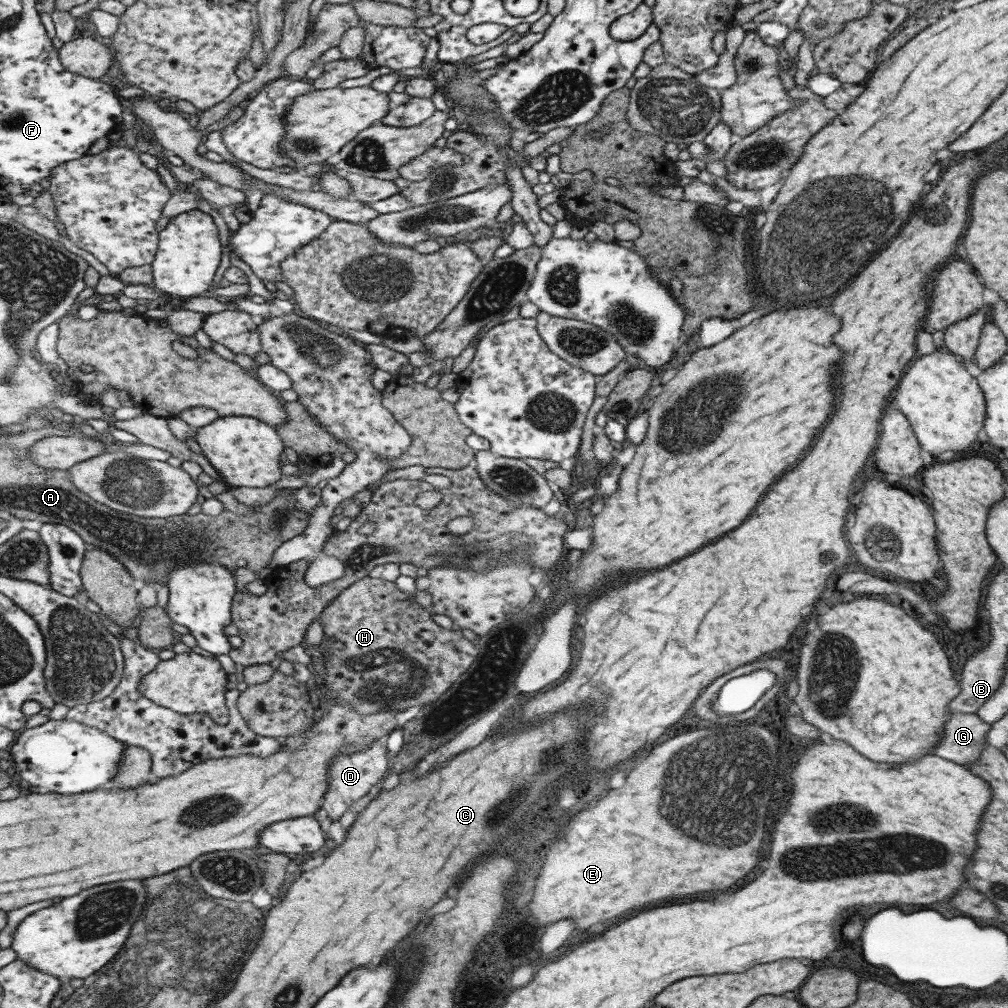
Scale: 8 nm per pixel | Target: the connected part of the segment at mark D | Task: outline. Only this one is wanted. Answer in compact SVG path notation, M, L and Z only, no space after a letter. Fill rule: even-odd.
M374 740L368 747L353 751L351 754L341 754L333 757L328 762L326 770L326 789L322 796L320 808L324 808L327 817L332 821L338 821L338 818L345 813L347 808L357 802L359 798L363 798L387 772L389 768L389 756L385 749L384 740Z

